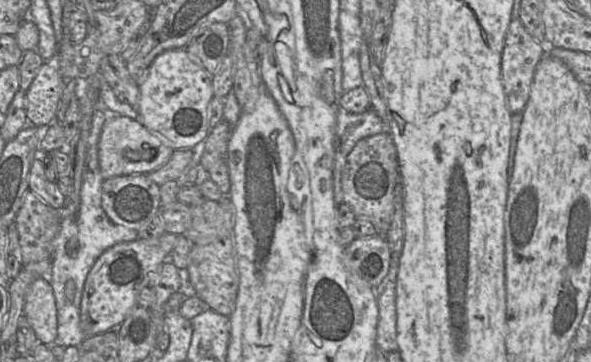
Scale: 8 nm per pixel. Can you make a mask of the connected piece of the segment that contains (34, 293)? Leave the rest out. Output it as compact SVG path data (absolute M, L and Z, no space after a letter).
M38 278L29 286L23 315L37 339L45 345L53 345L57 337L57 310L53 288L47 280Z

